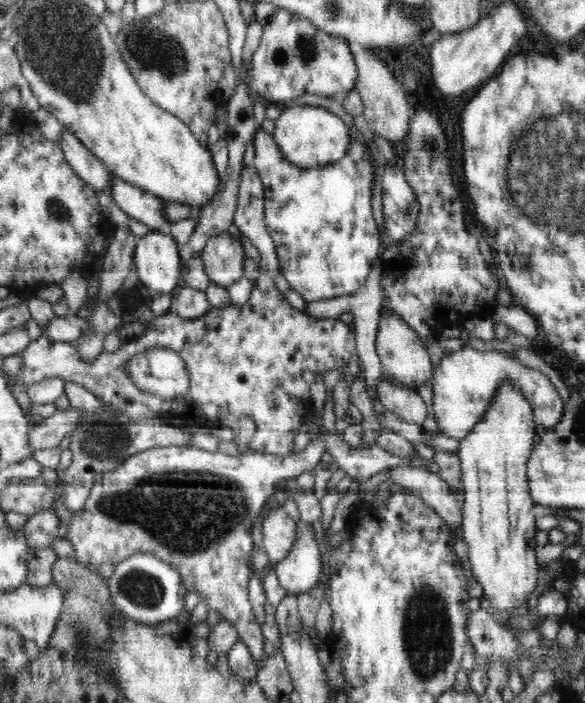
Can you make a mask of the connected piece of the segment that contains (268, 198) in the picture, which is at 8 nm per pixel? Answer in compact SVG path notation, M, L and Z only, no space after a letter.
M258 125L253 136L255 156L250 163L257 170L264 187L264 220L276 243L280 274L306 303L358 292L365 285L370 269L380 263L382 240L370 206L375 160L370 152L370 144L364 142L360 148L354 146L354 141L358 141L358 136L352 140L349 156L339 164L304 169L283 156L274 133L266 133Z

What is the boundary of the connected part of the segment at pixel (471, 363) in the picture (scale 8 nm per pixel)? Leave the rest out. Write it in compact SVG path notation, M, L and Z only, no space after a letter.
M463 347L448 356L444 355L434 370L432 412L440 427L440 433L459 441L468 436L489 410L501 388L500 383L507 381L514 383L514 389L518 389L520 395L530 403L534 411L534 421L540 429L554 427L562 420L564 401L546 374L534 368L526 368L517 358L510 358L498 350L482 351Z

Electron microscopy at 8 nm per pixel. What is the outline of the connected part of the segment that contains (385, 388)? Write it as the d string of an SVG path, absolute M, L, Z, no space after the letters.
M378 380L376 395L386 411L390 411L404 422L422 427L428 415L428 408L420 394L413 388L403 388L388 380Z

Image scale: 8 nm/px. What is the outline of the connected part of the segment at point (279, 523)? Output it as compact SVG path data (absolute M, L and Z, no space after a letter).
M282 505L273 508L262 522L263 548L270 564L276 565L292 548L297 537L297 523Z

